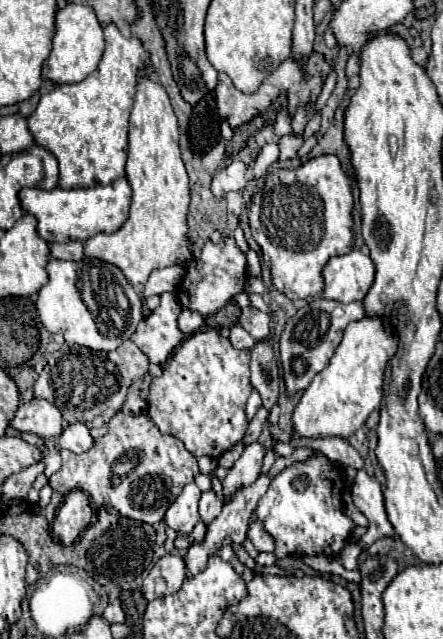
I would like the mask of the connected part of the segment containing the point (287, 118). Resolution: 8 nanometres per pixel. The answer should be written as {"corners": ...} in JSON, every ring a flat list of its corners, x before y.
{"corners":[[282,108,282,110,276,114,274,132,276,132,278,136,282,136,282,134,290,134,290,132,292,132,292,116,288,114,286,108]]}

